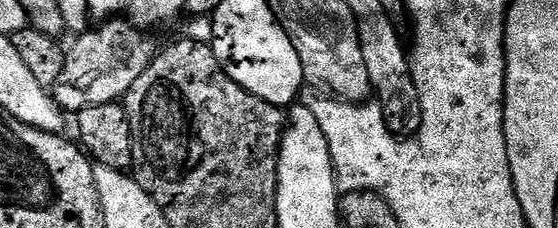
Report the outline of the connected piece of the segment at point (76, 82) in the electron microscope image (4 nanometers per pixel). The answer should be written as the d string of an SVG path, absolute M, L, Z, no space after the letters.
M111 19L77 36L74 39L74 45L69 46L66 52L64 69L52 90L54 101L62 111L74 115L88 107L121 102L132 87L132 83L136 83L136 79L140 79L142 72L150 66L156 56L156 48L154 49L153 43L142 41L141 36L143 37L143 34L138 26L131 25L126 19Z

